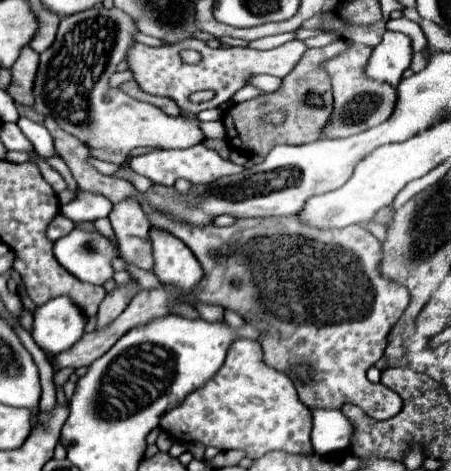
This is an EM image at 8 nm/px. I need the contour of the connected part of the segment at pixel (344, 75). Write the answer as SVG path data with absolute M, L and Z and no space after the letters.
M352 42L348 50L344 50L342 54L338 54L322 64L322 68L330 76L330 82L334 88L334 110L332 110L332 116L326 124L326 128L322 128L322 134L320 134L322 138L356 136L380 122L385 122L392 114L394 102L396 102L396 90L388 84L380 84L380 82L368 80L364 76L364 66L366 66L368 58L370 58L370 46Z

